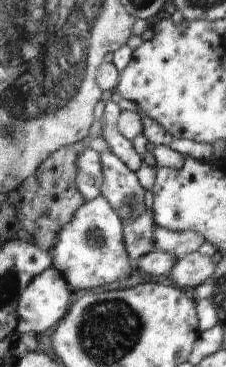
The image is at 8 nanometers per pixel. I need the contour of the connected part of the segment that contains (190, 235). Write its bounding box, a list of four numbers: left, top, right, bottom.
[153,225,205,258]

